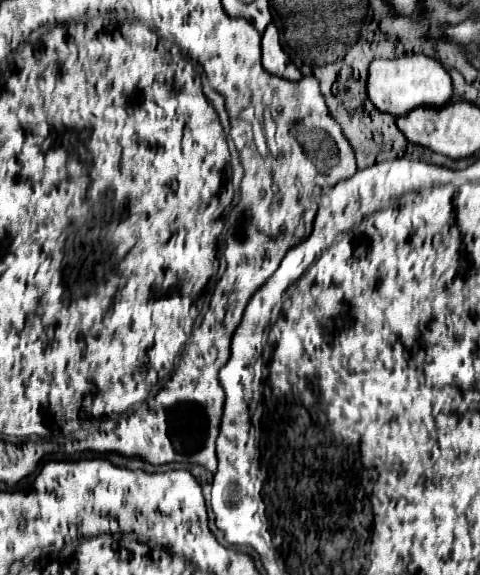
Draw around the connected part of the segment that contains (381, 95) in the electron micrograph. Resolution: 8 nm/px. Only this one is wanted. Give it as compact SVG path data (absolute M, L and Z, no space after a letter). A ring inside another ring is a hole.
M403 56L393 60L373 60L367 74L367 96L379 112L393 116L409 114L419 104L441 106L453 96L453 86L447 70L433 58L427 56Z

